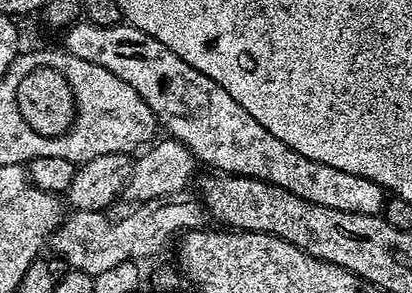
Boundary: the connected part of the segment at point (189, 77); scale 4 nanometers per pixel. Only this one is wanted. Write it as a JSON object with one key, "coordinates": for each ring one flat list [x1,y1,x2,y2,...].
{"coordinates":[[79,21,65,28,64,35,66,35,64,50,67,51,69,55,72,57,80,57,80,61,92,61,92,65,100,65,104,69,116,73,116,77,120,77,120,81,128,81,128,85,132,85,132,89,136,89,136,93,140,93,140,97,148,105,148,109,152,109,152,113,158,119,159,128,161,128,169,138,184,144,184,146,194,154,194,158,199,164,207,163,207,165,210,166,207,168,213,169,218,173,246,175,250,179,263,179,264,182,276,185,280,189,288,189,288,193,296,193,296,197,304,197,304,201,312,201,316,205,324,205,328,209,340,209,340,213,376,215,383,210,384,189,376,181,368,181,368,177,356,177,356,173,344,173,344,169,332,169,332,165,324,165,320,161,312,161,308,157,304,157,304,153,296,153,296,149,284,145,284,141,280,141,280,137,272,137,272,133,268,133,268,129,264,129,264,125,260,125,260,121,256,121,256,117,252,117,252,113,248,113,248,109,244,109,244,105,232,101,232,97,229,93,223,89,219,83,212,81,212,77,200,73,200,69,192,69,192,65,188,65,188,61,176,57,176,53,172,53,172,49,168,49,168,45,160,45,160,41,156,41,156,37,146,35,143,31,130,26,130,24,125,21,119,23,117,27,113,27,112,25,92,25,85,21]]}

